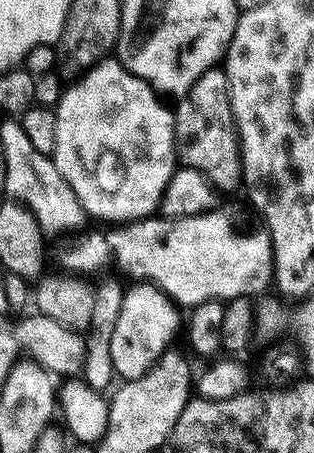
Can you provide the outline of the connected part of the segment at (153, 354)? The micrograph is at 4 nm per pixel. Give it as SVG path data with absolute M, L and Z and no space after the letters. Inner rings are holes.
M135 282L132 285L124 294L111 340L114 375L123 382L141 378L155 367L160 356L172 347L171 339L181 332L180 309L171 297L150 282Z

